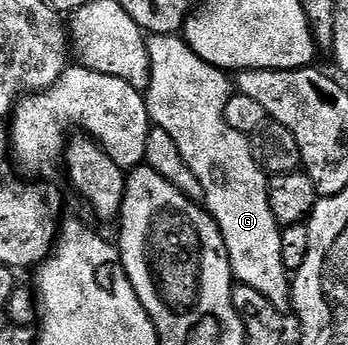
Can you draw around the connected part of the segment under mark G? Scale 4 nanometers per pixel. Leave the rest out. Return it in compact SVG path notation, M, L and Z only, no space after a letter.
M179 34L151 36L147 45L150 59L146 90L149 120L174 139L186 165L202 183L206 210L220 226L235 282L256 289L281 313L287 312L290 307L290 272L282 261L282 231L268 204L268 179L260 172L261 164L252 156L251 142L242 133L230 129L224 120L224 105L234 91L229 76L221 68L202 61L202 57L195 55Z

